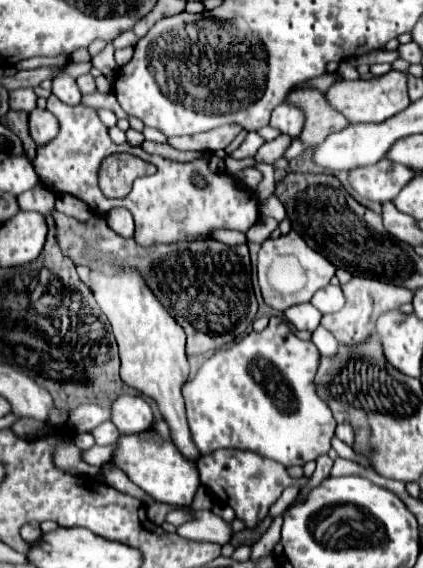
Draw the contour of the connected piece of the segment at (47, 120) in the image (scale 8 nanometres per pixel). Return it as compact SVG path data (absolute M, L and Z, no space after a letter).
M35 108L29 112L29 136L37 144L45 144L51 138L55 138L57 130L59 130L59 124L51 112L41 108Z

